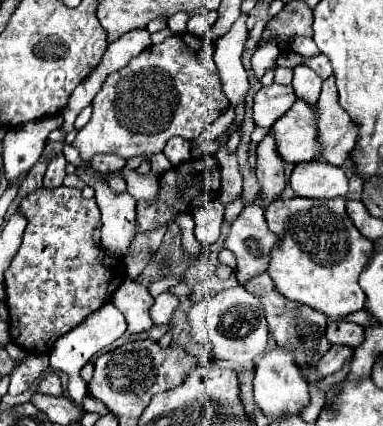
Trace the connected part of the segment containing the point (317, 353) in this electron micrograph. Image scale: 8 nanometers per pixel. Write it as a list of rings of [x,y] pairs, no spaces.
[[[262,272],[262,276],[254,276],[254,280],[248,280],[246,284],[242,284],[250,294],[258,296],[262,300],[262,308],[264,308],[264,316],[268,320],[270,326],[270,334],[276,340],[276,344],[280,346],[290,346],[294,350],[294,358],[296,364],[302,366],[306,362],[316,362],[322,354],[328,352],[330,342],[326,340],[324,332],[326,332],[326,322],[328,318],[322,316],[322,312],[312,310],[306,304],[298,304],[292,300],[286,300],[280,292],[276,292],[270,276],[266,272]]]

